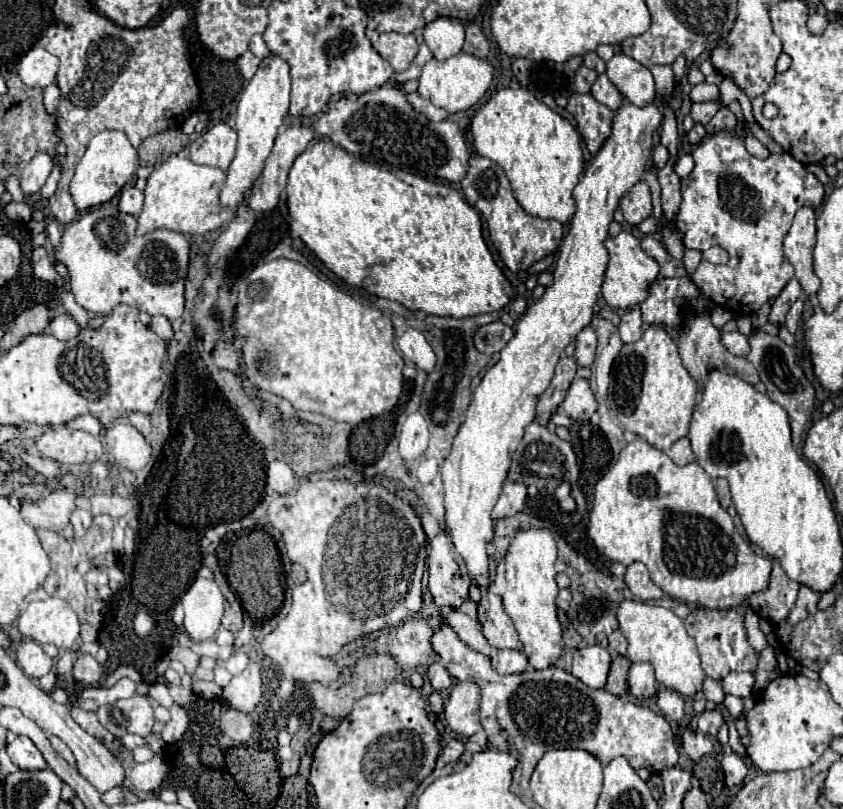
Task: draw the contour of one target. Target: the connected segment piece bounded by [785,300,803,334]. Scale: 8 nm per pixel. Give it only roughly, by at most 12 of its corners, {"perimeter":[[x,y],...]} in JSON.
{"perimeter":[[803,302],[791,306],[787,312],[787,328],[791,334],[797,330]]}

